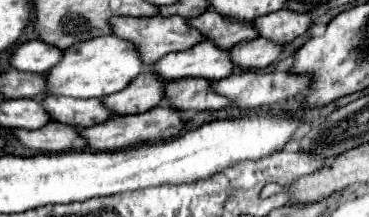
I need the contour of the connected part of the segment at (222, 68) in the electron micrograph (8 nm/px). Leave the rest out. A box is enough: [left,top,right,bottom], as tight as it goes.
[152,41,236,81]

